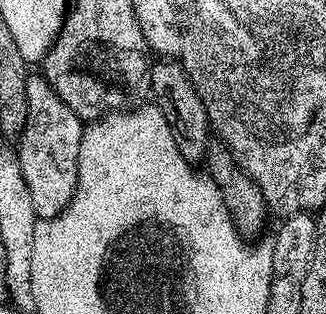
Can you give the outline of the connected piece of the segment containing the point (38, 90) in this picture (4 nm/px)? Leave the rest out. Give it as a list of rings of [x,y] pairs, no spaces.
[[[29,75],[26,82],[26,126],[18,137],[18,155],[39,219],[58,215],[72,201],[78,182],[78,150],[84,129],[80,117],[62,102],[62,98],[58,98],[43,75]]]

